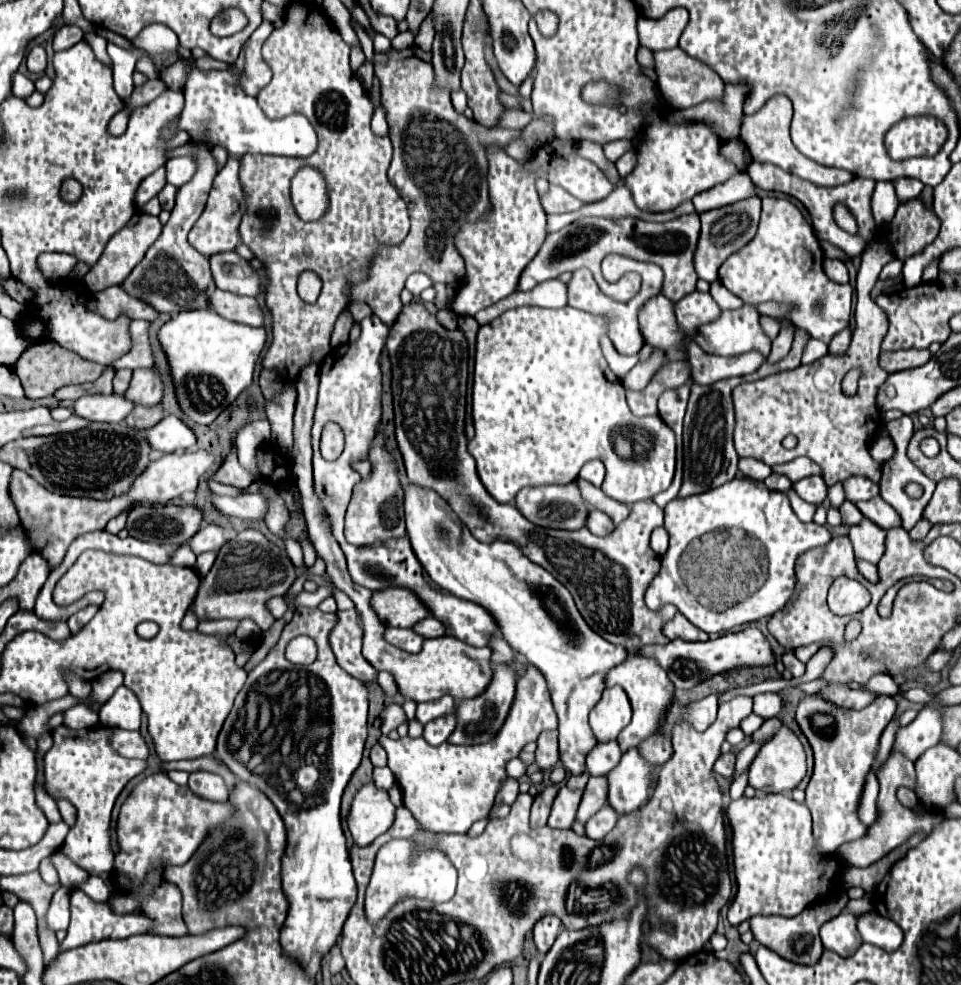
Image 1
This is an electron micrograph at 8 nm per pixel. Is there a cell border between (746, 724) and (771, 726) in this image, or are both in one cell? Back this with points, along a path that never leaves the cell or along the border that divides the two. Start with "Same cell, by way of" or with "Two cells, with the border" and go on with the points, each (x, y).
Two cells, with the border (749, 739), (751, 735), (756, 730), (758, 730), (758, 728), (764, 723), (764, 720)

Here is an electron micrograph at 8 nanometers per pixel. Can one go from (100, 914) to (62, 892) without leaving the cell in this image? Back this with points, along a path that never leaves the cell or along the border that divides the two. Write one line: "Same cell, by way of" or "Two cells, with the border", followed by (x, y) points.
Two cells, with the border (67, 931), (68, 926), (70, 924), (71, 916), (70, 899), (72, 890)

